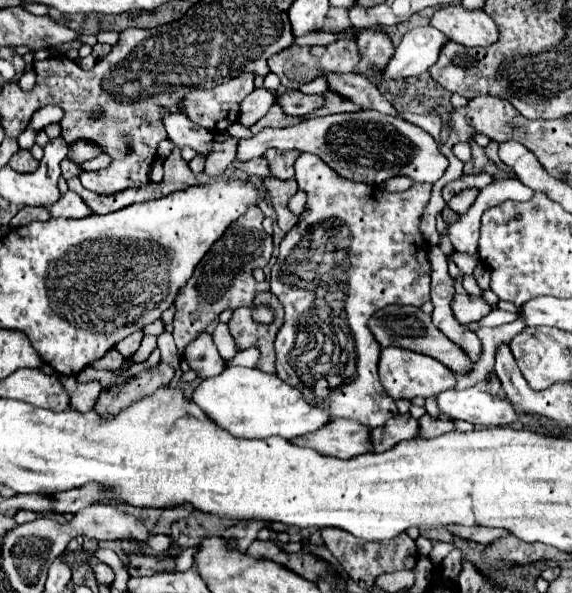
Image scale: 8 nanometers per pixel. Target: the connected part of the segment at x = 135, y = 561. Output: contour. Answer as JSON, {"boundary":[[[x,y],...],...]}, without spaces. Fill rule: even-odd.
{"boundary":[[[135,552],[131,556],[131,576],[151,576],[151,574],[161,572],[161,570],[173,572],[175,570],[175,564],[171,560],[157,562],[153,556],[145,556],[141,552]]]}

